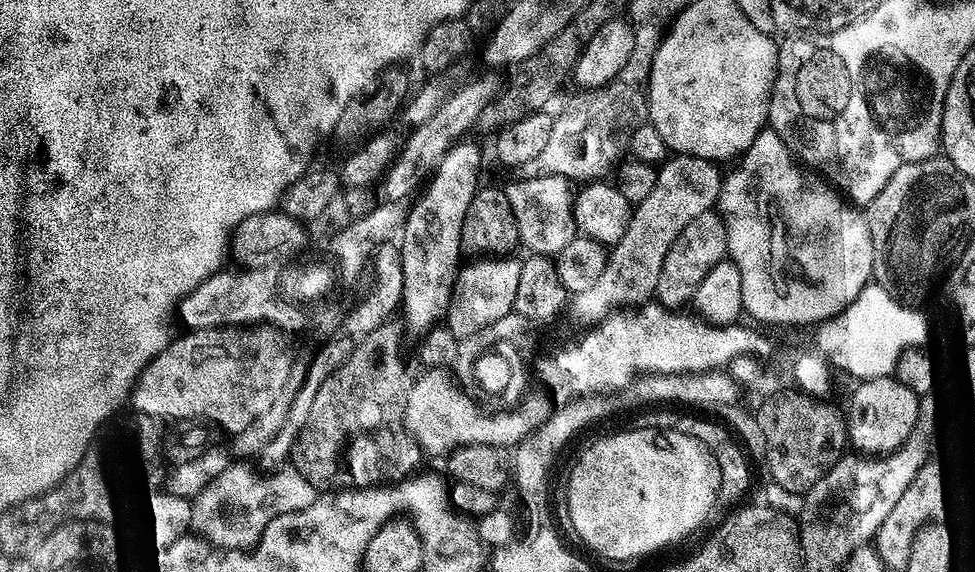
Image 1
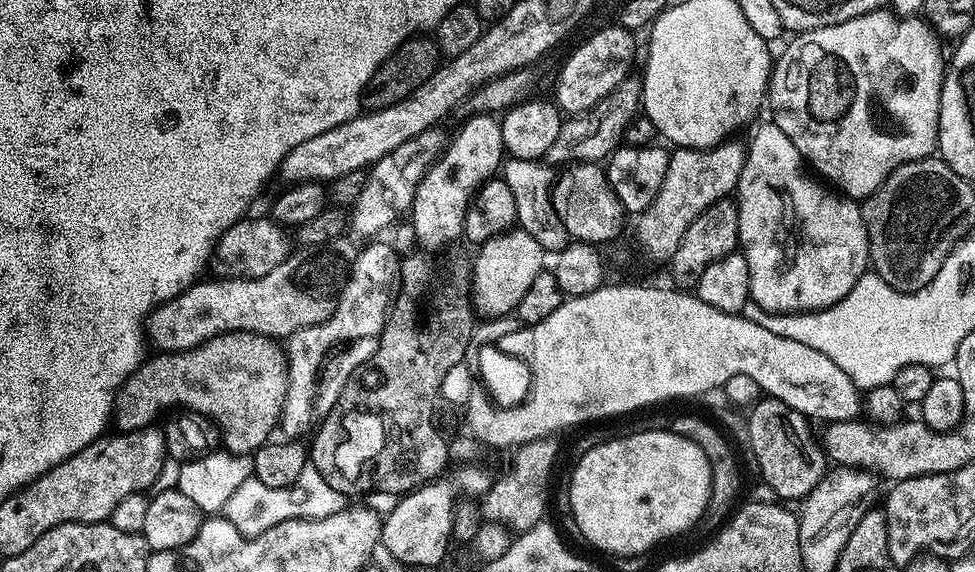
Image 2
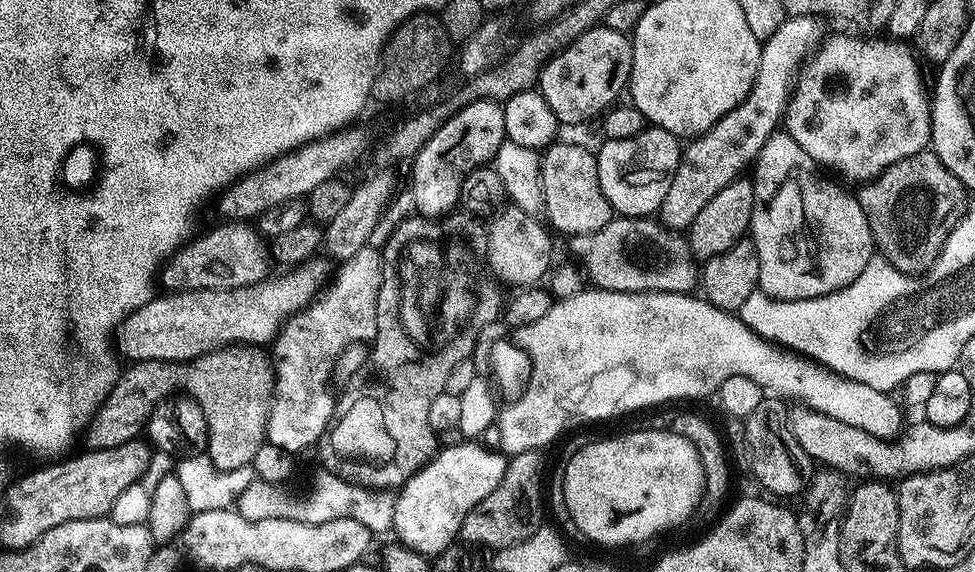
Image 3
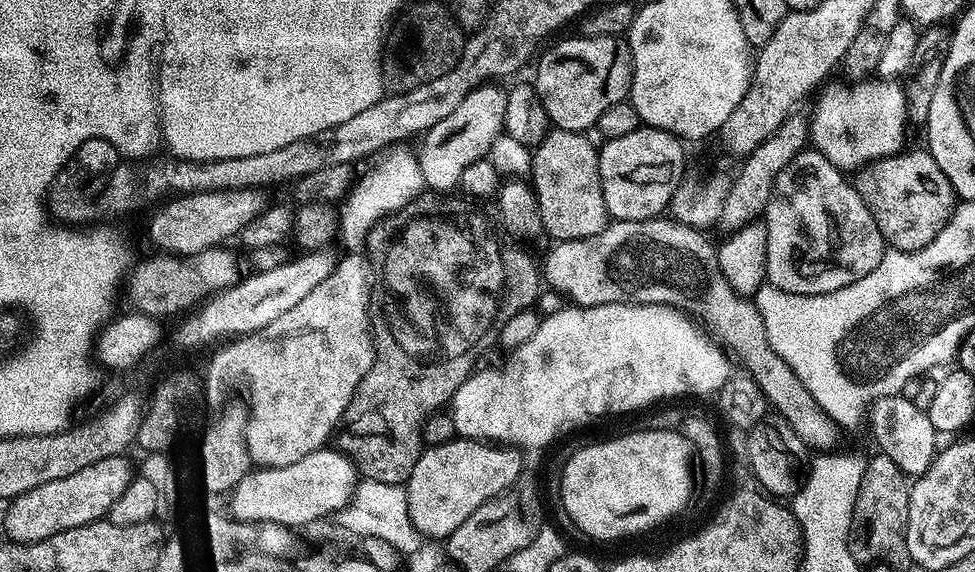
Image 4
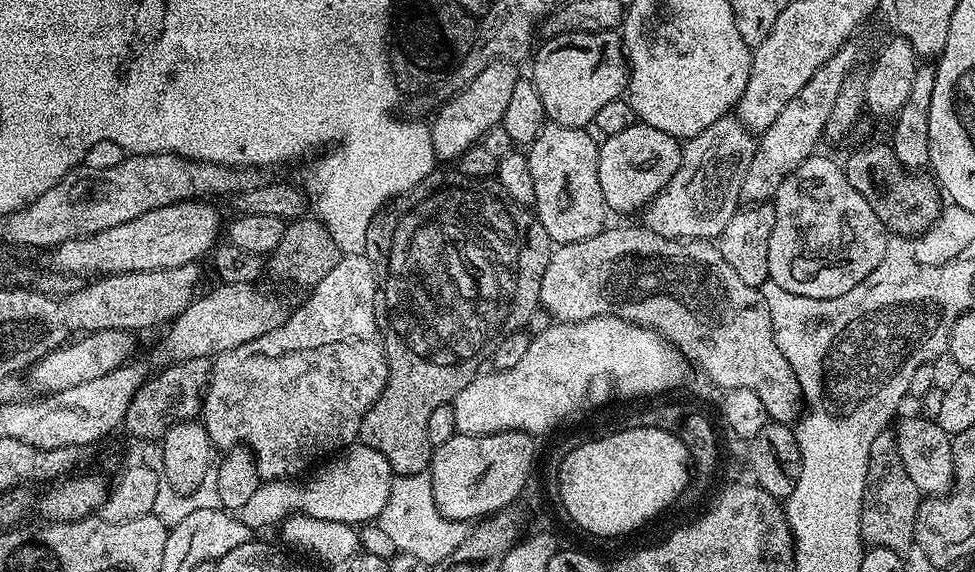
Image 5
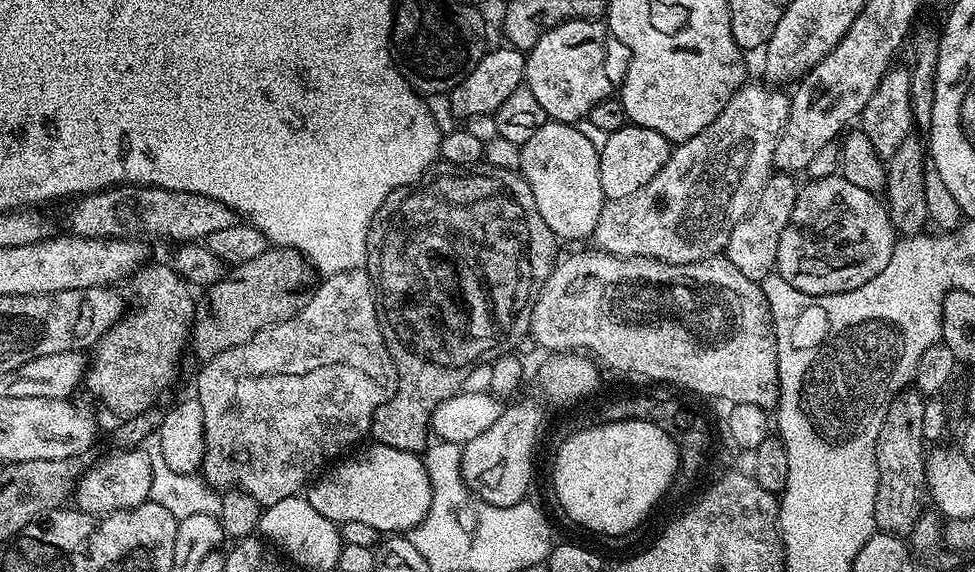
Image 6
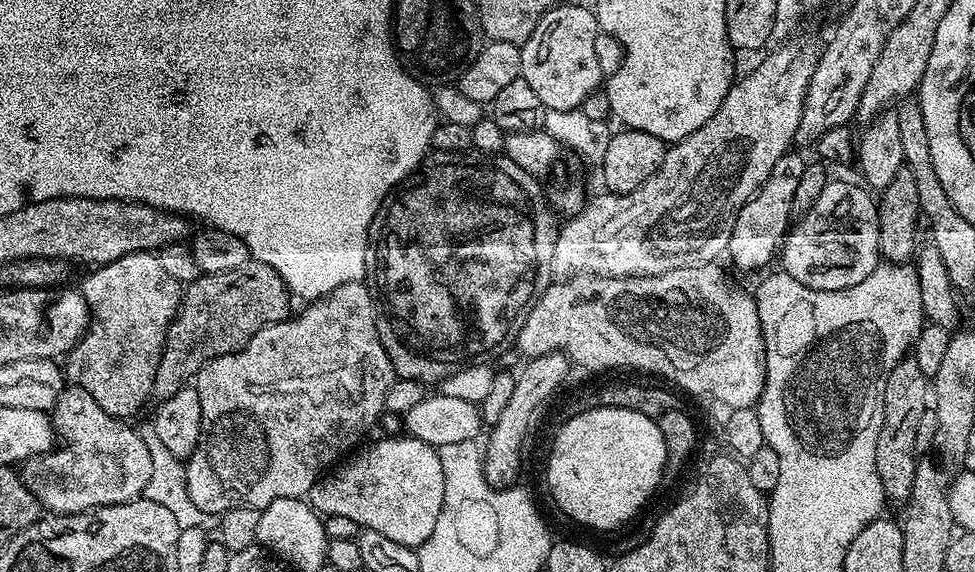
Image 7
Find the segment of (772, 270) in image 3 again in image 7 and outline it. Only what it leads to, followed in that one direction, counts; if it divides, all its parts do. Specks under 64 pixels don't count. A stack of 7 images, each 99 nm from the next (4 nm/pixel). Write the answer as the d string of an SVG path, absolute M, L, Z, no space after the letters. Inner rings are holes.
M834 179L828 182L814 206L810 207L804 217L797 219L785 235L782 245L783 271L790 274L802 286L814 290L846 290L850 286L858 286L862 278L870 278L870 274L881 263L878 246L878 230L880 229L880 213L875 199L870 200L869 189L859 183L847 184L844 180Z

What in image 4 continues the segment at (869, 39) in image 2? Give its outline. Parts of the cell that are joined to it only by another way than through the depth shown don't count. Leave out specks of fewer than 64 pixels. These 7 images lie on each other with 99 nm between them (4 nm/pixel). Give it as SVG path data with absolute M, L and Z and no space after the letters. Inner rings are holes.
M867 78L846 84L828 82L819 89L820 97L816 100L816 109L810 120L810 144L841 170L859 170L873 160L883 156L895 156L905 147L904 131L910 128L908 118L908 100L904 97L903 87L892 78Z

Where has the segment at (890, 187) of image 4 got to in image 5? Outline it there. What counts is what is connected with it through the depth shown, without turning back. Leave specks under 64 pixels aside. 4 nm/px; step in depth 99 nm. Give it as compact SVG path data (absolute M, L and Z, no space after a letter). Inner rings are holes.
M887 143L872 144L869 148L860 148L848 156L848 161L843 161L842 167L850 186L866 198L866 202L872 204L872 209L878 218L884 223L889 233L897 236L920 236L927 228L931 228L940 217L942 211L942 189L931 175L920 170L909 170L898 162L898 158L892 153Z

